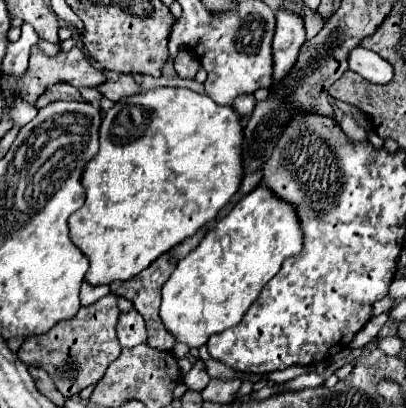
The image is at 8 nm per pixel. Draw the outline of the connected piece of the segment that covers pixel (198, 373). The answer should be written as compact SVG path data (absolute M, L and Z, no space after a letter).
M196 359L192 369L184 375L184 385L188 385L188 389L192 389L192 391L202 391L208 385L208 381L210 381L210 377L206 373L204 361Z

